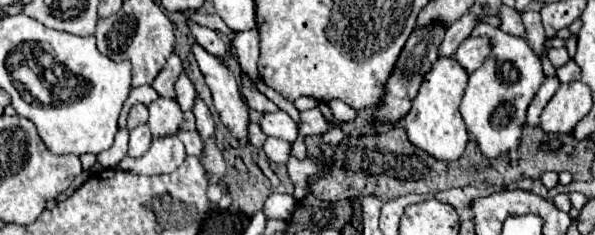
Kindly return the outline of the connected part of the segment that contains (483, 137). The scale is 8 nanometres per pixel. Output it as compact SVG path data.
M479 24L477 30L481 36L491 38L493 50L483 66L469 76L469 86L461 102L461 116L467 130L477 138L481 152L487 158L497 158L501 152L507 152L519 144L527 106L539 90L545 74L541 70L539 56L529 48L527 40L505 34L491 24Z

